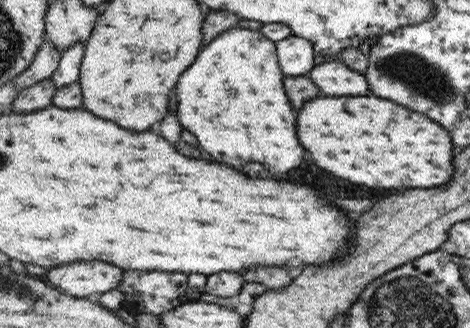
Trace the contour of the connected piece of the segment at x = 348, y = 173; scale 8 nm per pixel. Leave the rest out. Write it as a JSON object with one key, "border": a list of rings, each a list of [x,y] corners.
{"border":[[[321,97],[299,111],[303,145],[317,167],[367,187],[419,187],[445,185],[453,173],[451,135],[427,115],[381,97]]]}

